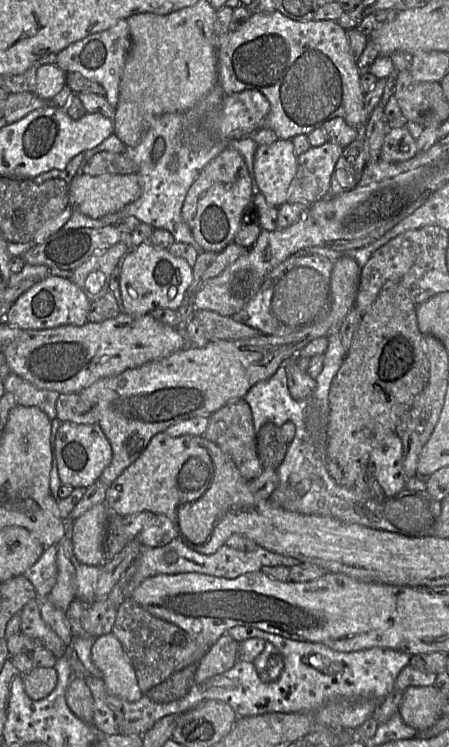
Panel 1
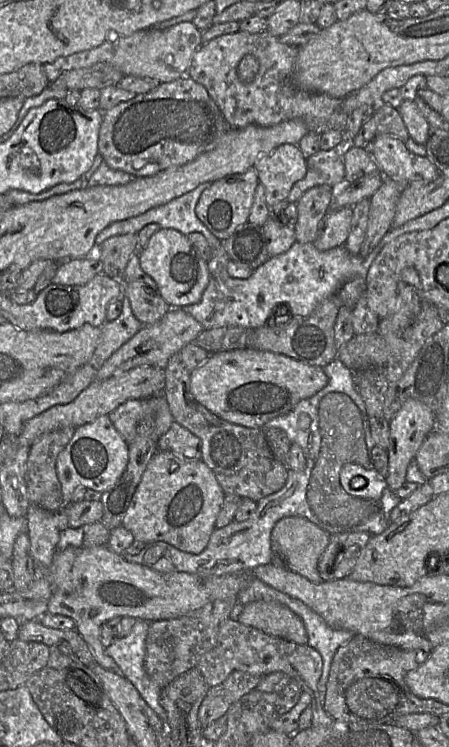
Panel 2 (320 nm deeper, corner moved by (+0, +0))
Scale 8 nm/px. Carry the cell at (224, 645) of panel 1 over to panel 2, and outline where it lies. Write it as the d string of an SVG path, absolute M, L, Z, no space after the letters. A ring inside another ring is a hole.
M235 670L222 683L210 687L198 711L198 720L202 728L226 715L230 706L255 689L261 678Z

